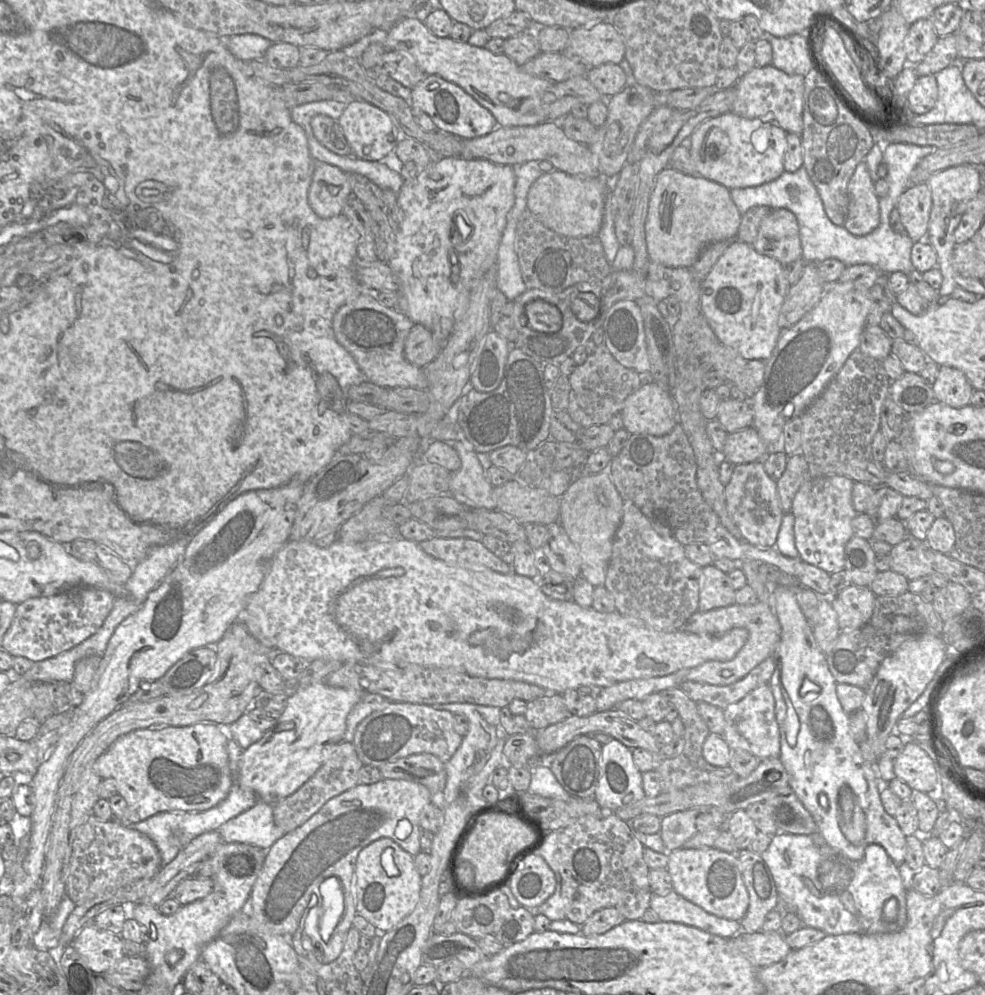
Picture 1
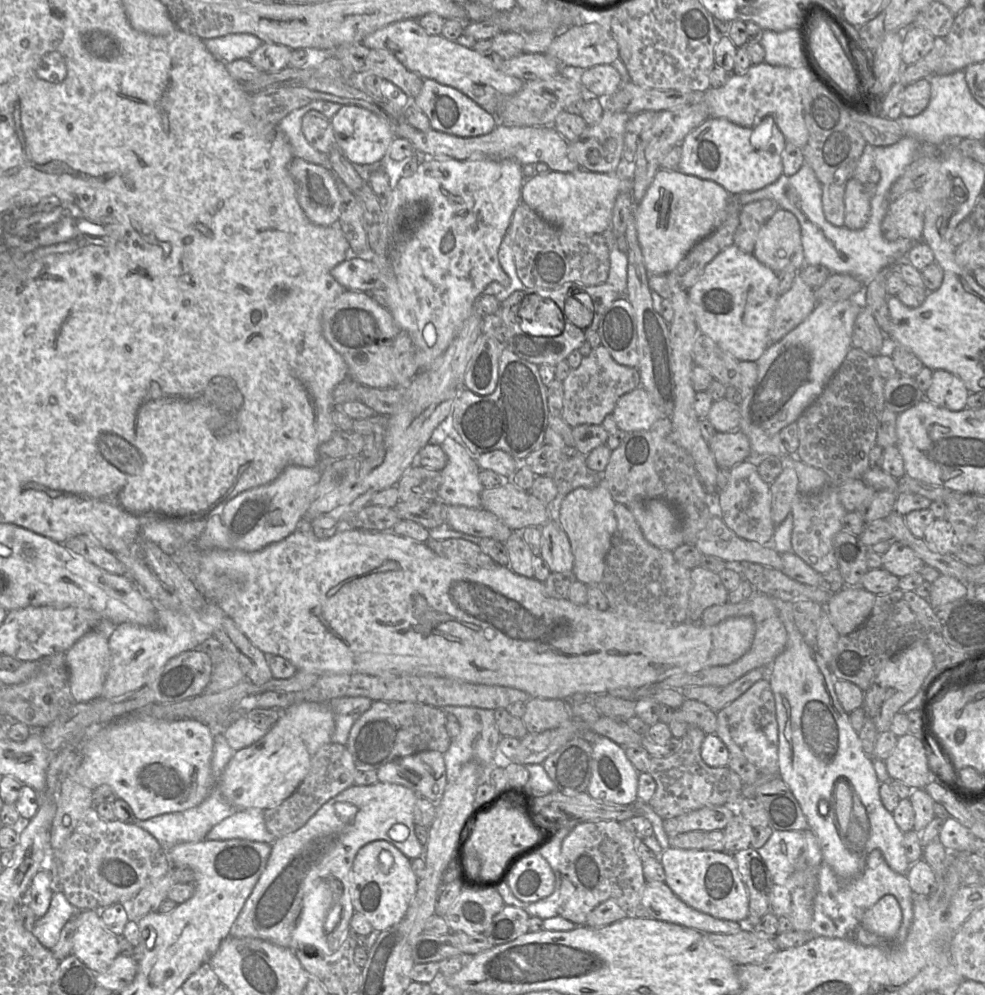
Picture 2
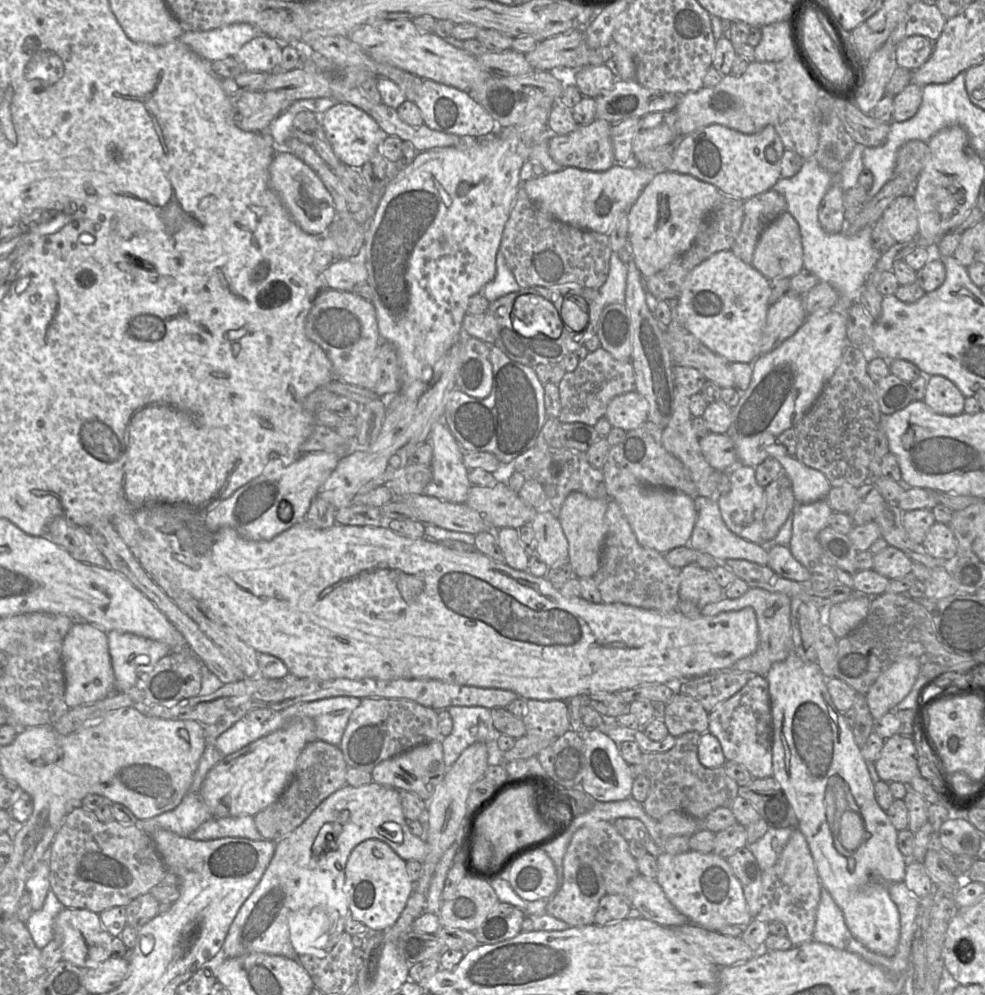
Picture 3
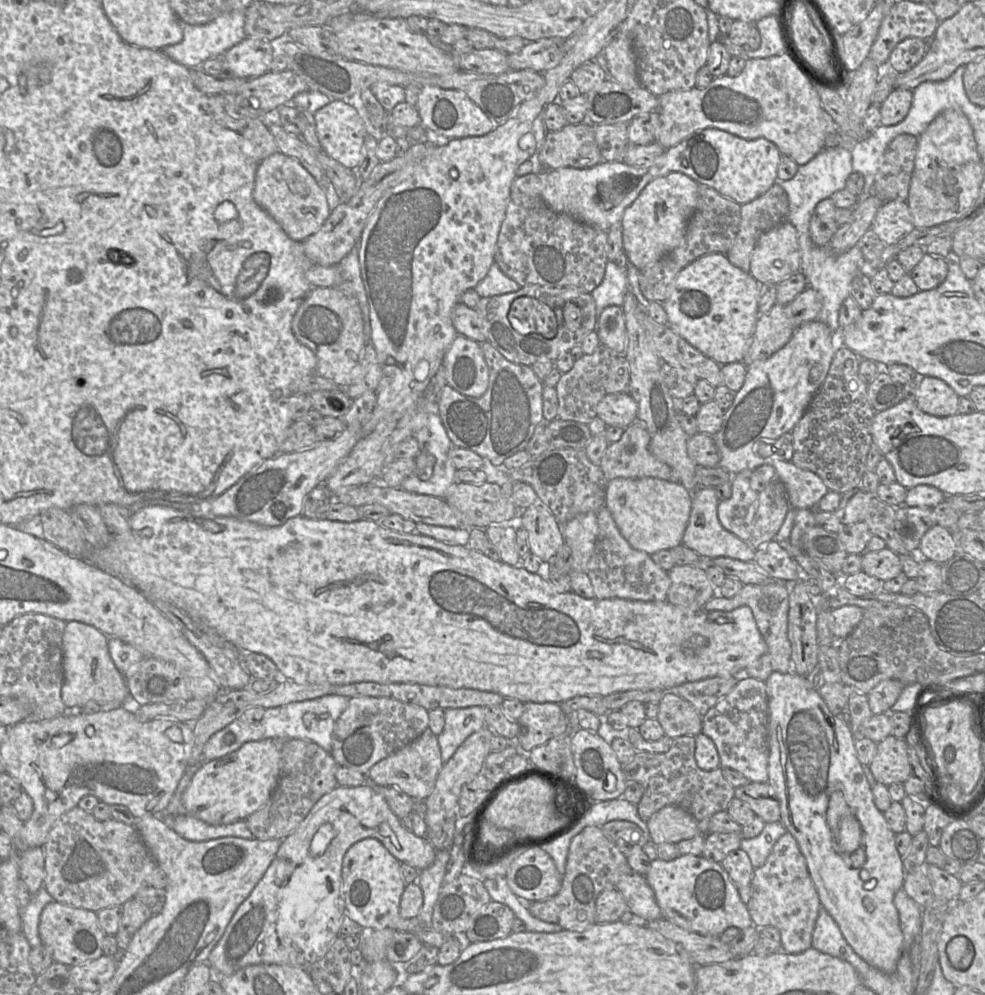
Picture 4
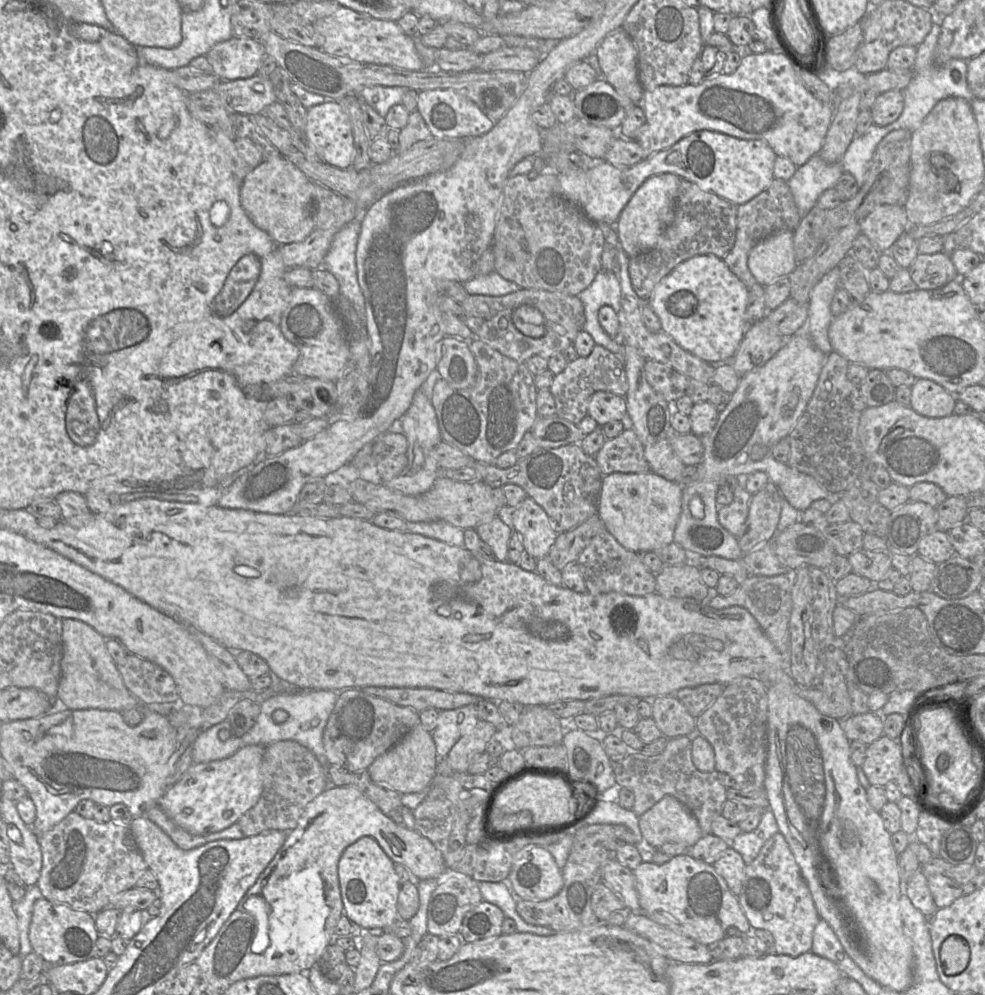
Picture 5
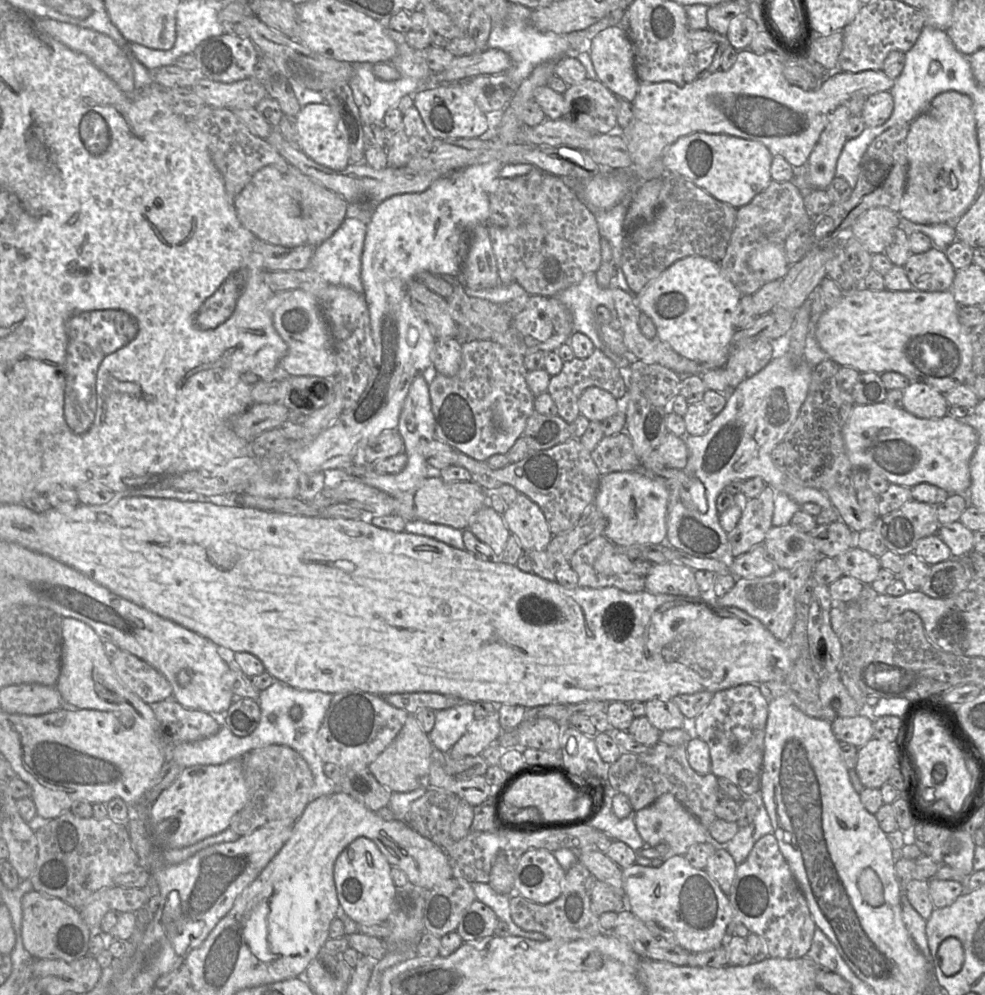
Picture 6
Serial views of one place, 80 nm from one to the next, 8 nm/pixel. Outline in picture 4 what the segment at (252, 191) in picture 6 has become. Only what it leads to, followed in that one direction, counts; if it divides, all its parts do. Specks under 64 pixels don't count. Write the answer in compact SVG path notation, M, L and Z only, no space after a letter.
M280 151L257 166L253 198L296 242L318 232L331 212L326 194L313 176L296 159Z

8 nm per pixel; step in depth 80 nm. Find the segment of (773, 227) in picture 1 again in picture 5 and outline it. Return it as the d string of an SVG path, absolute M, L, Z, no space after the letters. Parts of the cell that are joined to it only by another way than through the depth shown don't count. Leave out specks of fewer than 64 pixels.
M794 231L772 234L750 251L748 267L763 286L787 277L798 265L794 249Z

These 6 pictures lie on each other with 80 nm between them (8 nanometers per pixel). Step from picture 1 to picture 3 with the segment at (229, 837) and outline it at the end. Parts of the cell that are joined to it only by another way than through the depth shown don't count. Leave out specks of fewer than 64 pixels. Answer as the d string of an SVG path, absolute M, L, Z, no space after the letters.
M250 815L211 818L202 823L190 836L194 840L213 840L224 837L243 837L255 841L265 840Z

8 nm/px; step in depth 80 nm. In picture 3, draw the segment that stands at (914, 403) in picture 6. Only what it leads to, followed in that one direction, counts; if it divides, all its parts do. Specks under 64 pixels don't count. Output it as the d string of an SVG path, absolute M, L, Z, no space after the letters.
M941 375L928 377L923 401L934 412L955 416L964 412L965 396L948 378Z

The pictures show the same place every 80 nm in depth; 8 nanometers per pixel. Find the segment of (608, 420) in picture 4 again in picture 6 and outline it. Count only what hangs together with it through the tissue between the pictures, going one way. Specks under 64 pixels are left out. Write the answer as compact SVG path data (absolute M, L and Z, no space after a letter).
M588 387L578 400L580 414L589 421L602 422L620 412L618 400L608 391L599 387Z

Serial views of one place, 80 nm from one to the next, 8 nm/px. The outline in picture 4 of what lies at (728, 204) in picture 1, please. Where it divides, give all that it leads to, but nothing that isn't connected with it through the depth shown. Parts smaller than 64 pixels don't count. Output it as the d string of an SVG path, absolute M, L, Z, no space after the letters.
M671 172L648 183L635 201L624 211L624 252L639 270L653 265L684 239L689 219L699 200L699 183L681 172Z

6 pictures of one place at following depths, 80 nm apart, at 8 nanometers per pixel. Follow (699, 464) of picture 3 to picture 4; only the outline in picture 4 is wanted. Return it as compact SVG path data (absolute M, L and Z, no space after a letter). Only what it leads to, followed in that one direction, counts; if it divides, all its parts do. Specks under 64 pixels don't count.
M678 411L675 414L664 431L652 436L648 449L653 456L671 467L679 483L690 492L694 492L701 487L698 487L695 482L697 464L687 453L689 436L676 417L681 413L682 411Z

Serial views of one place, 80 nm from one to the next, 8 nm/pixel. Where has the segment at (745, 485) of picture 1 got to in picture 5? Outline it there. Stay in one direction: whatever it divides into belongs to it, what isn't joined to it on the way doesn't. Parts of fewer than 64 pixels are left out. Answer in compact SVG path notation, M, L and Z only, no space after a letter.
M742 480L733 490L733 501L718 507L719 523L737 539L746 530L746 520L752 495L744 488Z

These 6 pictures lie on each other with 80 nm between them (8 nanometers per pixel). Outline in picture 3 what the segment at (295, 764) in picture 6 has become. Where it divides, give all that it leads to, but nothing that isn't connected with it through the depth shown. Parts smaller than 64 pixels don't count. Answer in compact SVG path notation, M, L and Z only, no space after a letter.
M324 741L308 743L299 755L294 775L279 799L255 814L254 822L265 840L278 841L293 832L331 794L346 783L348 766L339 748Z

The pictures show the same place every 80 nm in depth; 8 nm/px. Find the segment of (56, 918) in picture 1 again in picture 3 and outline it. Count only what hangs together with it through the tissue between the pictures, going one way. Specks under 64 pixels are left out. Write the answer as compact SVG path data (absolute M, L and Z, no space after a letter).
M50 890L43 907L34 911L25 923L35 945L41 950L54 937L53 925L56 916L64 909L55 893Z

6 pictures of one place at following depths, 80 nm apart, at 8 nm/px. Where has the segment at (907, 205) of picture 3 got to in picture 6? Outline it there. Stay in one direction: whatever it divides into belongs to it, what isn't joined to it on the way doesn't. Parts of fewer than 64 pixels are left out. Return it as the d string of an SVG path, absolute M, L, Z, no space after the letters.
M875 207L856 219L850 228L850 235L872 255L881 254L892 242L899 221L899 213L886 207Z

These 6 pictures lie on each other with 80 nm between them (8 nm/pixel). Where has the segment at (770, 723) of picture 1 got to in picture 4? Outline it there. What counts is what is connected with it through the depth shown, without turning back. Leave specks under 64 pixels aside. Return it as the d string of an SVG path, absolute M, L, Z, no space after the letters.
M741 675L731 692L702 717L702 734L715 743L720 767L740 772L749 782L768 782L770 727L766 683Z

